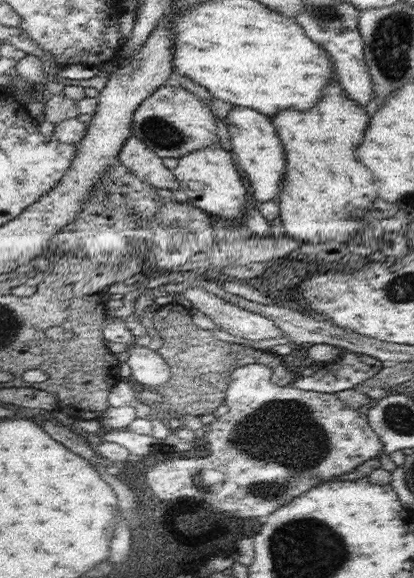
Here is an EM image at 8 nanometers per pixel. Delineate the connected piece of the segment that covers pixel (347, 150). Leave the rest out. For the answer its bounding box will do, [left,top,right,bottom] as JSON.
[274,80,376,246]

